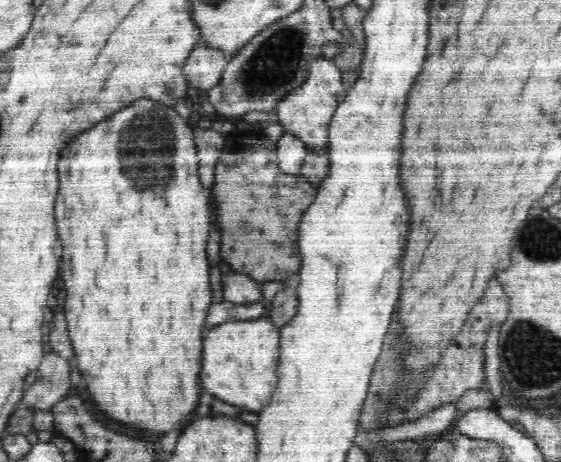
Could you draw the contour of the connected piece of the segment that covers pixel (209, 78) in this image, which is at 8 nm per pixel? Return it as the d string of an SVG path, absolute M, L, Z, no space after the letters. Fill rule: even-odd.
M200 42L188 55L183 64L183 76L191 91L206 91L221 82L228 59L222 50Z

